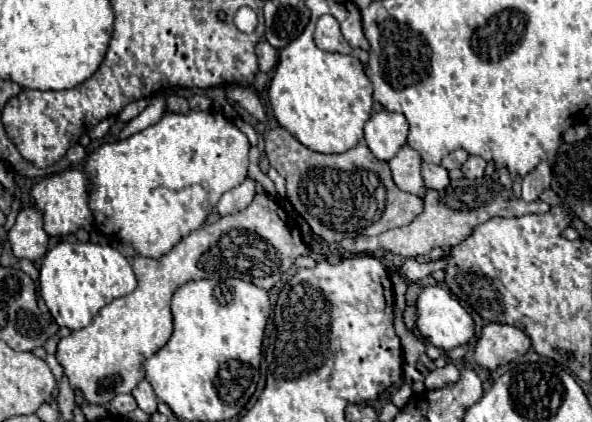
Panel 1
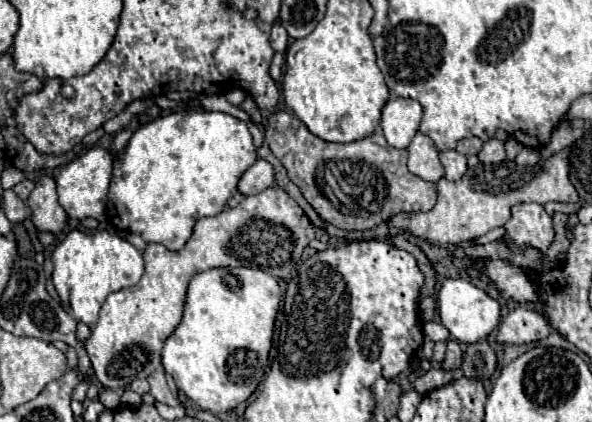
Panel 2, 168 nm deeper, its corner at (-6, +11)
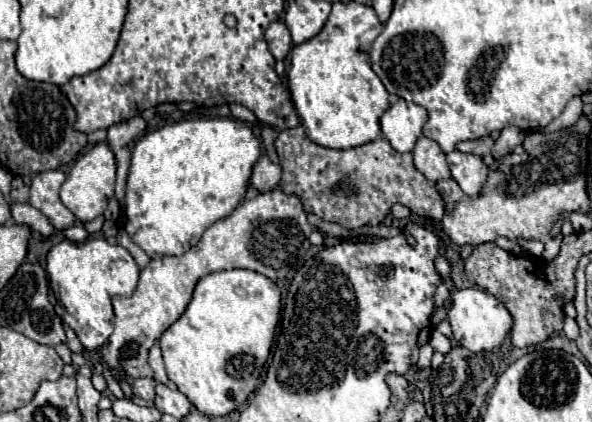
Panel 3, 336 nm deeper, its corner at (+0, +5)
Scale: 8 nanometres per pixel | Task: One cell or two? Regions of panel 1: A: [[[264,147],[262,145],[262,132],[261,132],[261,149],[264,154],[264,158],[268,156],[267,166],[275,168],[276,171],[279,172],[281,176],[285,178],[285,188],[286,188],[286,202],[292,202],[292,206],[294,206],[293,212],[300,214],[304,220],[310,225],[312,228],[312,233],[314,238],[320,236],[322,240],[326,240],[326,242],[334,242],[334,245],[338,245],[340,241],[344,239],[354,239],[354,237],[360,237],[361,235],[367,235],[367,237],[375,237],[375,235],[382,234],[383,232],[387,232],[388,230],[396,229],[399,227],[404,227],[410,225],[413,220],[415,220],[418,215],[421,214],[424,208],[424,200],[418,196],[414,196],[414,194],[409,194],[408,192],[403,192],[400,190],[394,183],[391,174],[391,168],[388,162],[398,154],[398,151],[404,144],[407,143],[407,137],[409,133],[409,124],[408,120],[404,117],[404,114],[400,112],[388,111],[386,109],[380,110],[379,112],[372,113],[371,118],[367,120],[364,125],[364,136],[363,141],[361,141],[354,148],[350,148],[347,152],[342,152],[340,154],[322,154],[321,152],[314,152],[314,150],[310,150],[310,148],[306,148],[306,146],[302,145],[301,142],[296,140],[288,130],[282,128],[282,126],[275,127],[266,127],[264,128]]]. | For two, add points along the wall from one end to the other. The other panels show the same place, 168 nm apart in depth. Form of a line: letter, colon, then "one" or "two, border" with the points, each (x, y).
A: two, border (364, 139), (370, 151), (378, 159), (387, 162)

